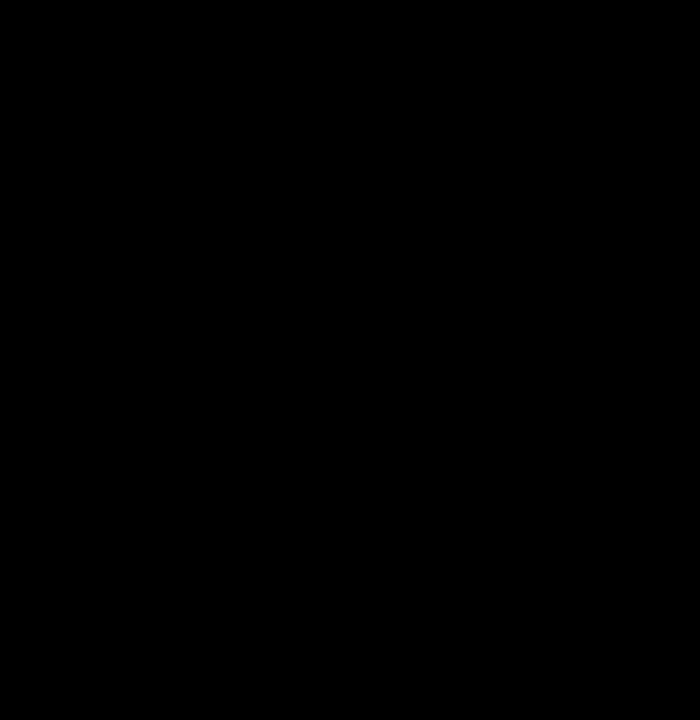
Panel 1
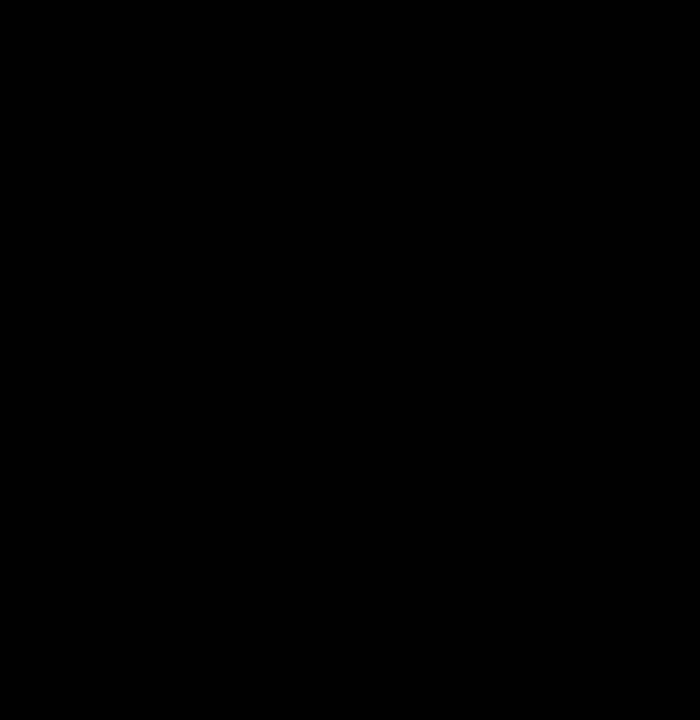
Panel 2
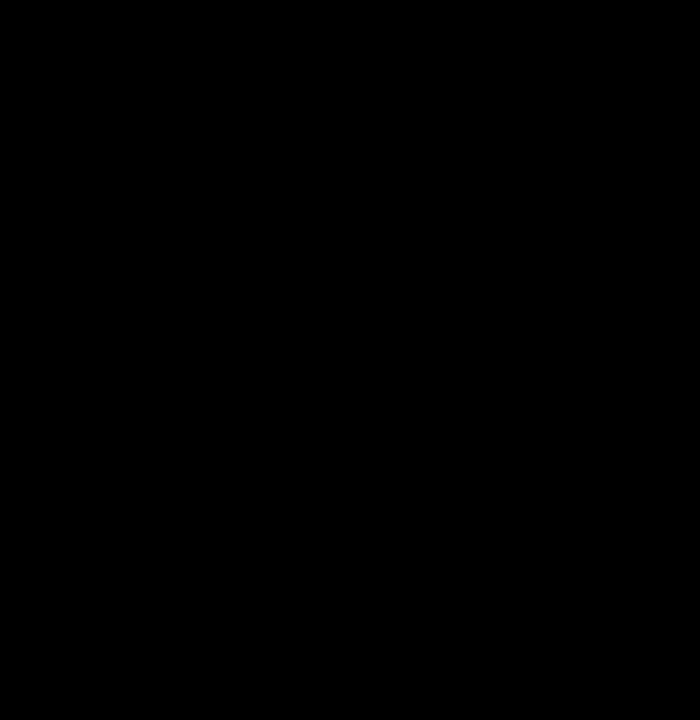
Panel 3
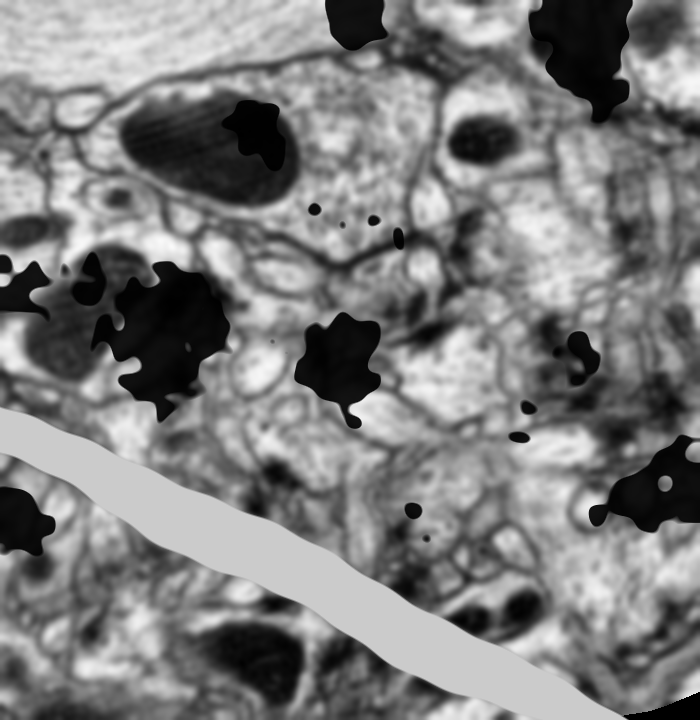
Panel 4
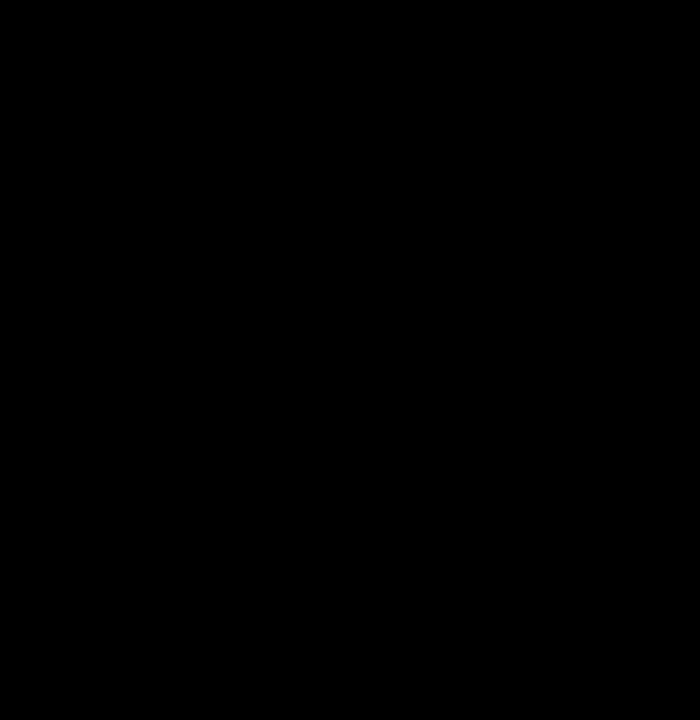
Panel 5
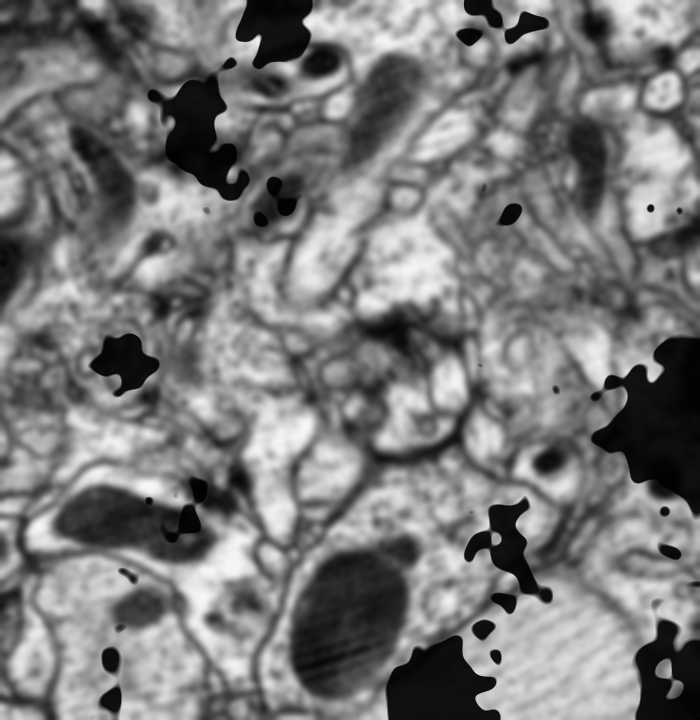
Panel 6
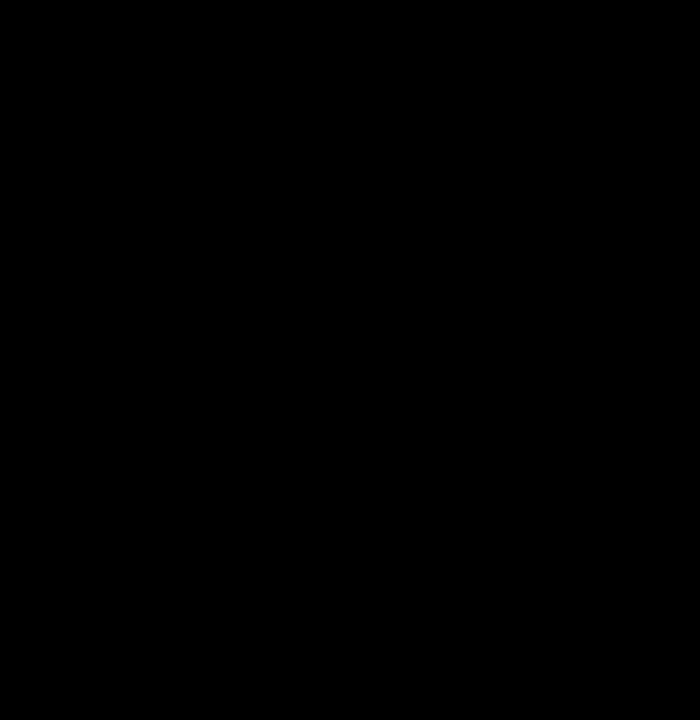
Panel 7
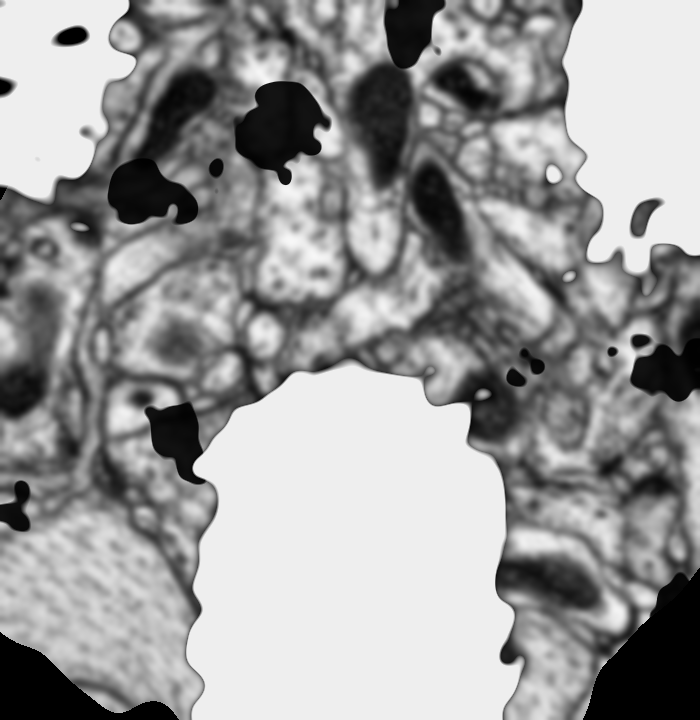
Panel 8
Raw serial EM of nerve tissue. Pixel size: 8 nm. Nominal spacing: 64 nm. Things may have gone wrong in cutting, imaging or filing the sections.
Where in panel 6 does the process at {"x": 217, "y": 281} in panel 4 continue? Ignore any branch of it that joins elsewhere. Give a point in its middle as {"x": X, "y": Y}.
{"x": 278, "y": 424}

